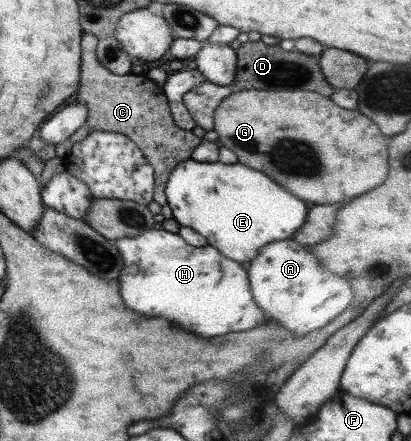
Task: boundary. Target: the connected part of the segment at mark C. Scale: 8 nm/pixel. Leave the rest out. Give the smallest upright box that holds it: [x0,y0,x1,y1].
[76,34,203,205]

